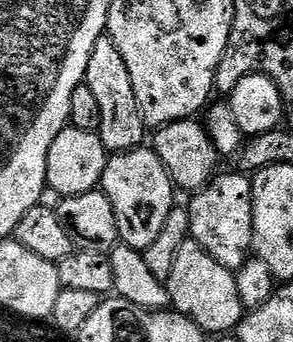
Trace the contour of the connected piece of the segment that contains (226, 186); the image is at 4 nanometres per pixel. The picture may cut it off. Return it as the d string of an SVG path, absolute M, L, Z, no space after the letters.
M217 174L201 191L195 192L187 200L190 229L188 234L218 265L237 272L250 257L252 234L254 233L254 215L252 213L252 180L247 174Z

